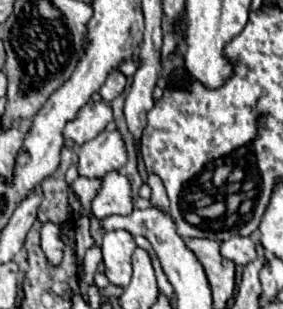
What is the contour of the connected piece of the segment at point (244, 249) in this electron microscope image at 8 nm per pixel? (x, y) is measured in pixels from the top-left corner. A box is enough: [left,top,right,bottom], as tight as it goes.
[222,236,258,266]

